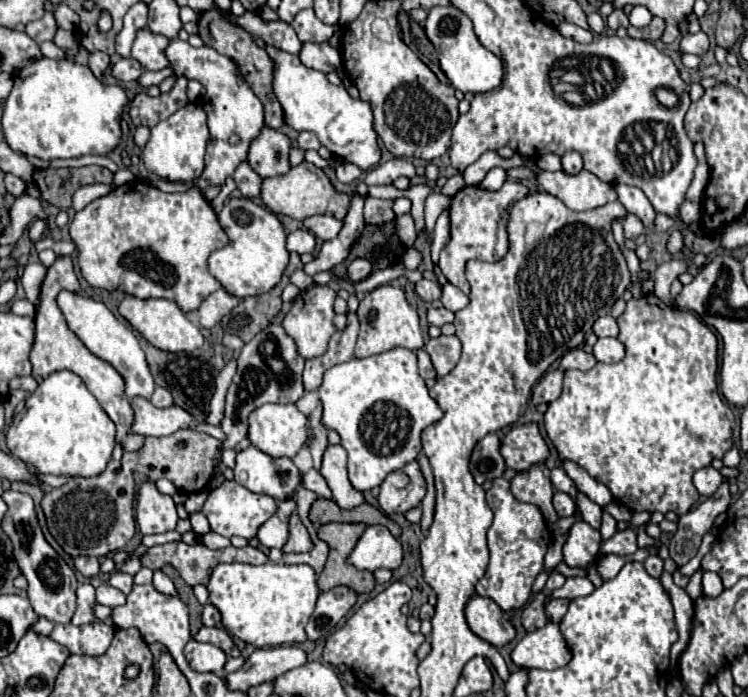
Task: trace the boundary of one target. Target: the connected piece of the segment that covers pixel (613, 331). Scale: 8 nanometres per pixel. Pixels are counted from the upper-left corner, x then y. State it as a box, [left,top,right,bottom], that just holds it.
[594,315,618,337]

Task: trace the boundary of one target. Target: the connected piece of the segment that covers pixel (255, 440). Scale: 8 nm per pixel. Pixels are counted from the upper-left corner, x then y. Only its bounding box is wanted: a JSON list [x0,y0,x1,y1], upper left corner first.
[248,405,308,459]

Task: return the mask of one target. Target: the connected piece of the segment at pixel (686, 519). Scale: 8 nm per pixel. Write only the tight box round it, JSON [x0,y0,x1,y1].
[668,481,730,565]

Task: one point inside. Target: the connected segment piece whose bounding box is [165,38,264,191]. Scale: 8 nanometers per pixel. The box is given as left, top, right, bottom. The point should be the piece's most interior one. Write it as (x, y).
(233, 110)

